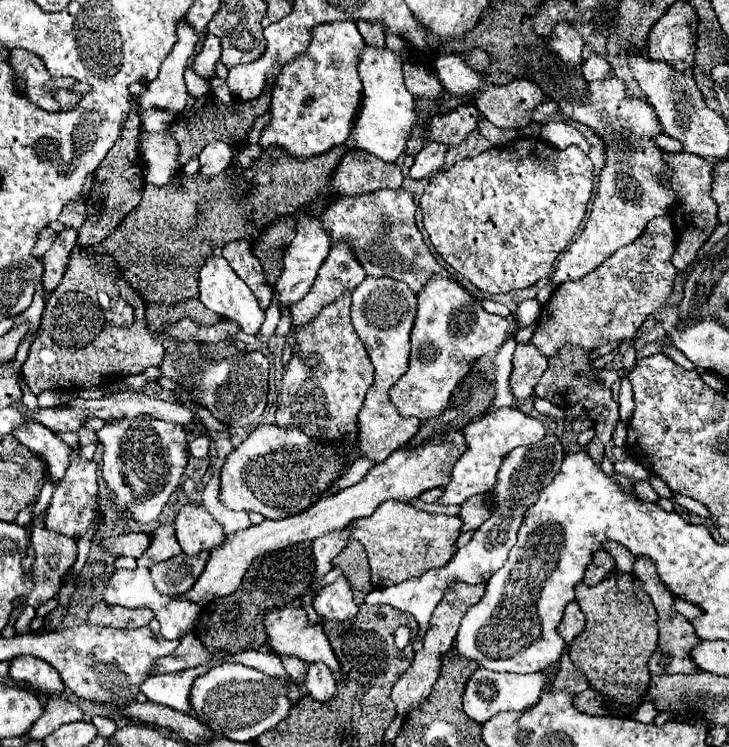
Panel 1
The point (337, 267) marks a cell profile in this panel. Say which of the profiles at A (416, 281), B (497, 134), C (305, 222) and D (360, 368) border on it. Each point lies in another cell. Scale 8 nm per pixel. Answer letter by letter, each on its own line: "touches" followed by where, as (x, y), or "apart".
A: touches (353, 252)
B: apart
C: touches (315, 278)
D: touches (323, 306)

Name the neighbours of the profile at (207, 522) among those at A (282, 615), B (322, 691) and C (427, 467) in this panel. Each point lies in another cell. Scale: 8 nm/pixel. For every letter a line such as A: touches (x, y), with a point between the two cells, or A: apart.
A: apart
B: apart
C: touches (219, 545)

